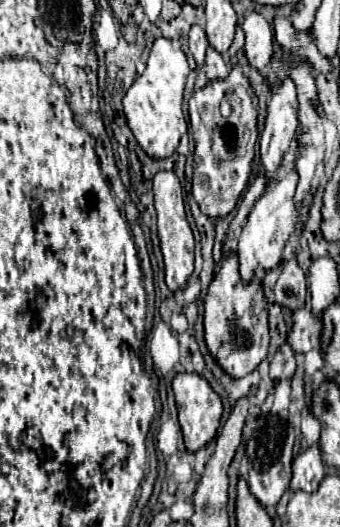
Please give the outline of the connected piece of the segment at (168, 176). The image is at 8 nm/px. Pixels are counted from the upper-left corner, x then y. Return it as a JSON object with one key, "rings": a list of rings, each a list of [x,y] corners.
{"rings":[[[159,171],[153,177],[153,193],[155,193],[155,209],[157,209],[157,233],[161,239],[161,251],[165,259],[165,281],[171,291],[183,289],[189,275],[193,273],[193,231],[187,223],[183,189],[173,171]]]}

